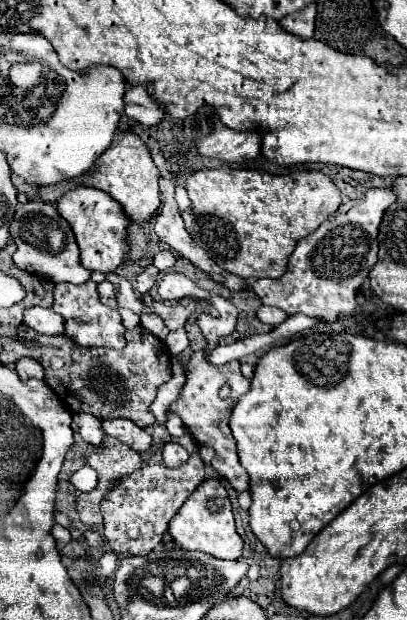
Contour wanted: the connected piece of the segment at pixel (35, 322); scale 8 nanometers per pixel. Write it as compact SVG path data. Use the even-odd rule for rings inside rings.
M41 307L27 309L23 323L43 335L61 335L63 333L63 317L59 313L55 313L53 309L41 309Z

